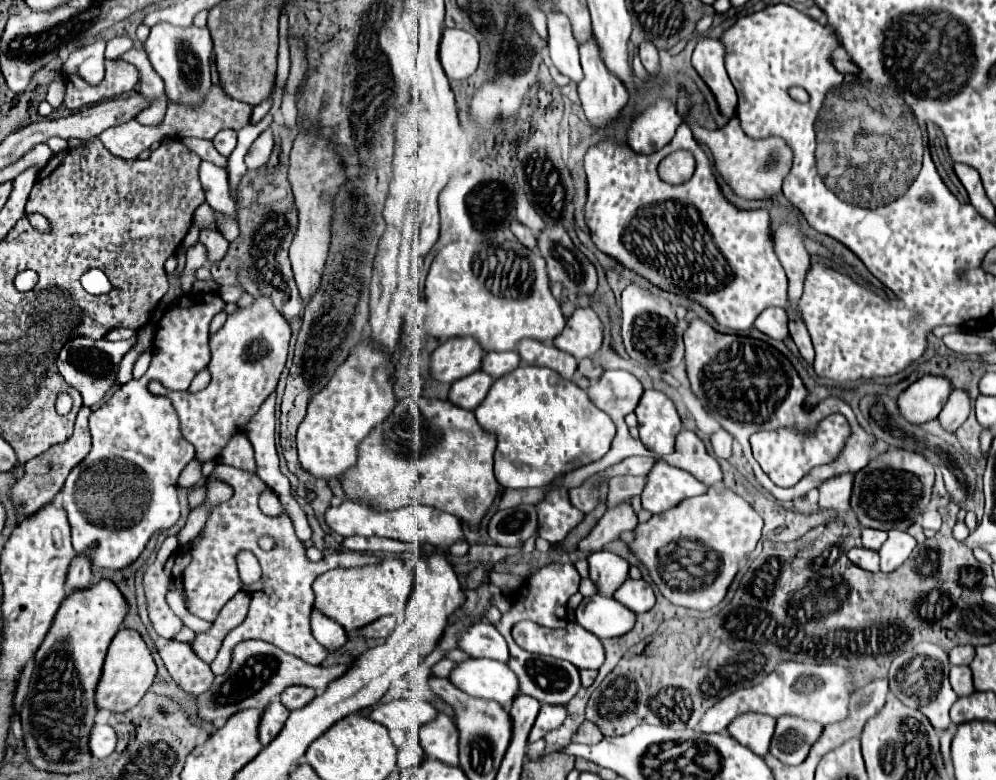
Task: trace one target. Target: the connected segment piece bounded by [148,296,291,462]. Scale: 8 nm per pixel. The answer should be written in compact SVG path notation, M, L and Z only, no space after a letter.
M259 296L249 308L239 308L229 314L225 326L211 336L211 384L205 390L189 394L169 391L158 381L148 384L152 394L165 395L172 400L181 420L183 436L195 446L195 456L201 462L217 458L229 438L245 428L265 398L277 388L285 368L289 340L291 328L287 320L273 306L271 298Z

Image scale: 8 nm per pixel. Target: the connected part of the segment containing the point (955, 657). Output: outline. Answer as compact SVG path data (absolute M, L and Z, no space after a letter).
M957 646L949 654L951 664L967 664L969 666L973 658L975 658L975 648L973 646Z

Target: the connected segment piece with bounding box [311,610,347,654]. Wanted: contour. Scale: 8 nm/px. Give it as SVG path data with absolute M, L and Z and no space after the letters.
M315 610L311 612L311 630L313 630L315 640L321 642L321 646L325 646L329 650L329 654L339 650L347 642L345 630L337 622L333 622L327 616L317 614Z

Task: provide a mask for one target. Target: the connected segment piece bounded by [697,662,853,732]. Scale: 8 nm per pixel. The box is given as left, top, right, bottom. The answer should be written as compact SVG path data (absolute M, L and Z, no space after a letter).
M779 662L773 674L765 676L763 682L759 682L753 688L737 690L715 706L711 706L697 730L701 732L721 732L725 730L739 714L745 712L759 712L759 714L769 714L773 718L779 718L783 714L797 714L807 720L817 720L823 724L833 724L841 722L849 716L849 696L851 696L851 684L853 684L853 672L843 666L805 666L801 662Z

